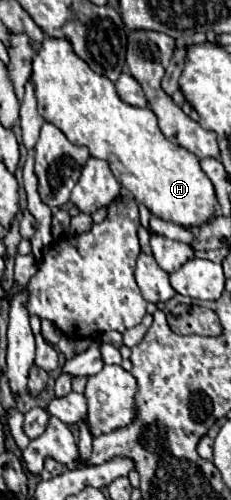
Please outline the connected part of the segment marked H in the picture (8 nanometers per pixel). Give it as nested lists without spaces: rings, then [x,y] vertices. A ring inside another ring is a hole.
[[[45,37],[43,47],[33,57],[33,81],[37,89],[39,113],[43,115],[43,119],[59,127],[73,145],[85,145],[93,157],[107,161],[117,181],[133,195],[135,201],[143,203],[153,215],[163,221],[179,223],[183,227],[201,227],[215,215],[215,189],[209,177],[203,173],[199,159],[191,151],[171,143],[161,133],[157,117],[151,109],[139,109],[123,103],[115,91],[115,85],[105,75],[95,73],[83,59],[79,59],[67,39]]]

